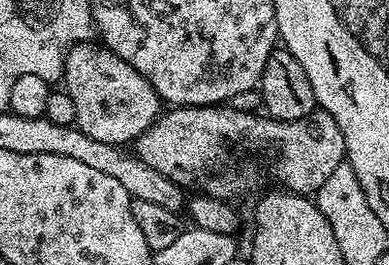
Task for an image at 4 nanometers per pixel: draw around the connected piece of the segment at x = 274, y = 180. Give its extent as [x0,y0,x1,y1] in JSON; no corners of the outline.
[134,106,347,202]

